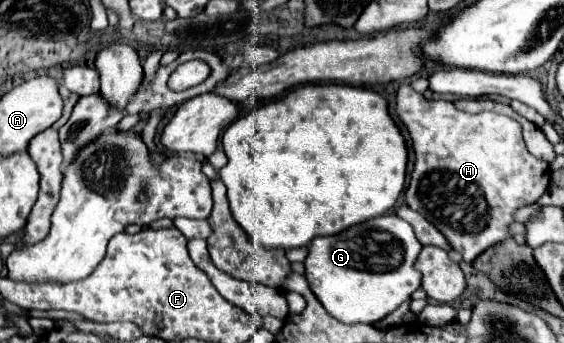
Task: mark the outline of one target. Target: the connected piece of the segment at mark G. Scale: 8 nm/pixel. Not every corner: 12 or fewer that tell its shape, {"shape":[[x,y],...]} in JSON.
{"shape":[[381,215],[309,245],[305,279],[341,323],[421,285],[413,229]]}

